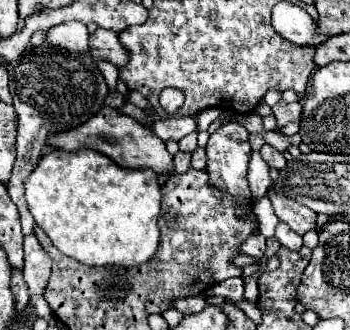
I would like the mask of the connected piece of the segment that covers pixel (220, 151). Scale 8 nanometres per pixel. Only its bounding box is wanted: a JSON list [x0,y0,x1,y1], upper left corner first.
[205,122,251,204]

